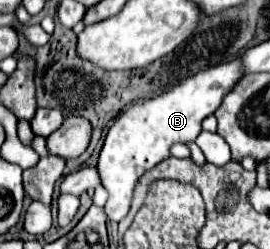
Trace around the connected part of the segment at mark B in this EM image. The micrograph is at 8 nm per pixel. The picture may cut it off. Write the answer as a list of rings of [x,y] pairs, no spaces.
[[[239,61],[223,63],[211,69],[205,69],[203,73],[197,73],[195,77],[187,77],[169,91],[143,99],[133,103],[125,113],[121,113],[111,129],[107,131],[101,155],[99,155],[99,175],[101,183],[109,191],[109,201],[105,205],[105,213],[111,221],[121,221],[129,213],[131,193],[139,177],[155,167],[157,163],[171,157],[171,145],[175,143],[191,143],[201,133],[201,121],[215,113],[215,109],[221,105],[227,91],[231,91],[231,85],[239,81]]]

